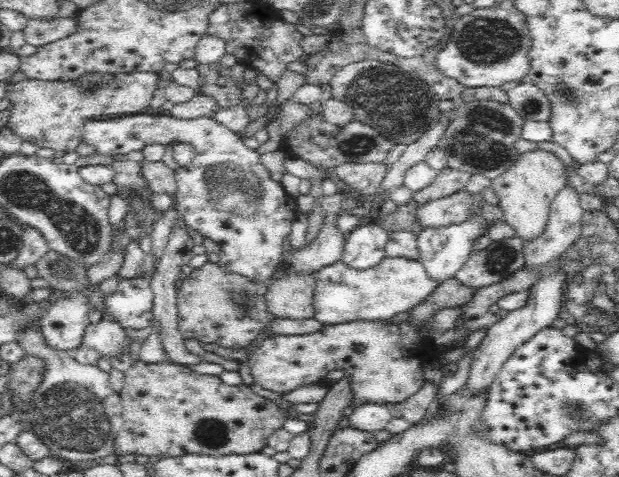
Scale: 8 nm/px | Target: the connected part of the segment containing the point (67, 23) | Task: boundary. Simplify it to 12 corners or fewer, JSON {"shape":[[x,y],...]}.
{"shape":[[75,17],[30,19],[21,31],[38,49],[74,36]]}

